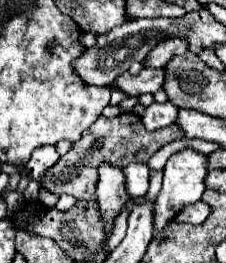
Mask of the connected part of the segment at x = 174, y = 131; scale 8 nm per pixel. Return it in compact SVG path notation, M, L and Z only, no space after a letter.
M123 112L115 118L97 118L85 132L79 142L71 146L71 150L59 158L55 166L51 166L41 178L39 186L47 192L53 192L57 196L71 194L77 200L97 200L97 182L99 182L99 164L109 162L117 168L125 168L131 162L147 162L159 148L165 144L183 138L183 130L177 124L171 124L167 128L149 132L143 124L143 120L133 112Z

